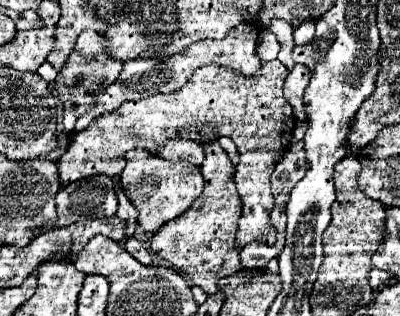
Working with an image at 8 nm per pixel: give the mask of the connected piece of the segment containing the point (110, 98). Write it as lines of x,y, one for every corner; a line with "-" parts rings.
241,22
237,24
235,28
229,30
229,34
221,40
201,40
201,42
195,42
191,44
189,48
185,48
183,52
171,56
169,60
165,62
157,62
157,60
147,60
147,58
137,58
137,60
131,60
131,62
125,62
123,64
123,70
117,78
117,82
113,82
113,86
105,88
97,100
95,100
95,106
93,110
89,110
87,114
83,114
77,124
75,124
75,132
83,130
89,126
91,120
95,120
97,116
105,114
105,112
113,112
117,110
123,102
129,102
129,100
139,100
139,98
145,98
145,96
153,96
153,94
159,94
159,92
177,92
185,86
185,82
191,78
191,74
205,66
205,64
221,64
221,66
231,66
233,70
241,72
241,74
255,74
259,68
261,68
261,60
255,52
257,48
257,36
259,36
259,24
255,22

